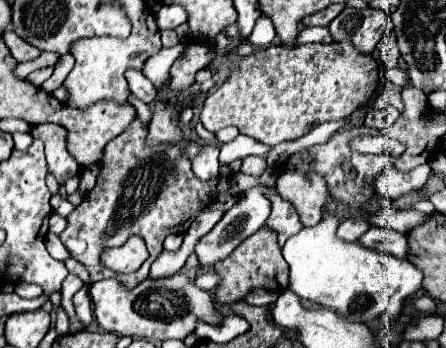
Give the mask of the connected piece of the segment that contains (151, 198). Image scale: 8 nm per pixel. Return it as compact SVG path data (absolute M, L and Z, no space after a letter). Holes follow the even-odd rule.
M136 116L134 122L118 138L106 144L98 160L100 172L96 178L96 186L92 188L92 192L88 192L88 200L82 200L82 204L66 216L68 226L60 234L62 244L66 248L68 244L74 244L74 248L78 248L72 250L72 258L88 268L92 282L116 276L118 280L128 284L128 288L134 288L148 276L152 262L164 250L164 238L170 232L184 226L186 222L192 222L196 214L206 208L216 206L226 212L238 202L238 196L230 192L232 180L228 176L216 176L208 182L200 182L192 172L192 164L184 154L184 148L180 148L178 144L148 146L146 134L148 124L142 124ZM130 236L140 236L146 242L150 258L134 274L114 274L100 264L100 254L104 248L122 246Z

